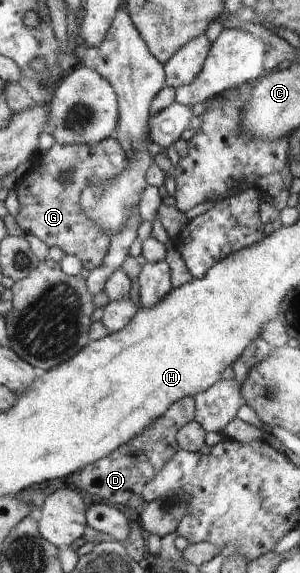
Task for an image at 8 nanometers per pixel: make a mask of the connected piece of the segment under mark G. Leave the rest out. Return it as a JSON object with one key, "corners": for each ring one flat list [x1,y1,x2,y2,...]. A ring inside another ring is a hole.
{"corners":[[114,137,97,144,63,146,56,142,45,154,39,154,25,178,16,183,19,212,16,222,28,233,38,236,49,247,62,249,82,261,86,269,100,268,112,246,111,237,82,209,81,193,99,182,118,177,128,167,125,149]]}

